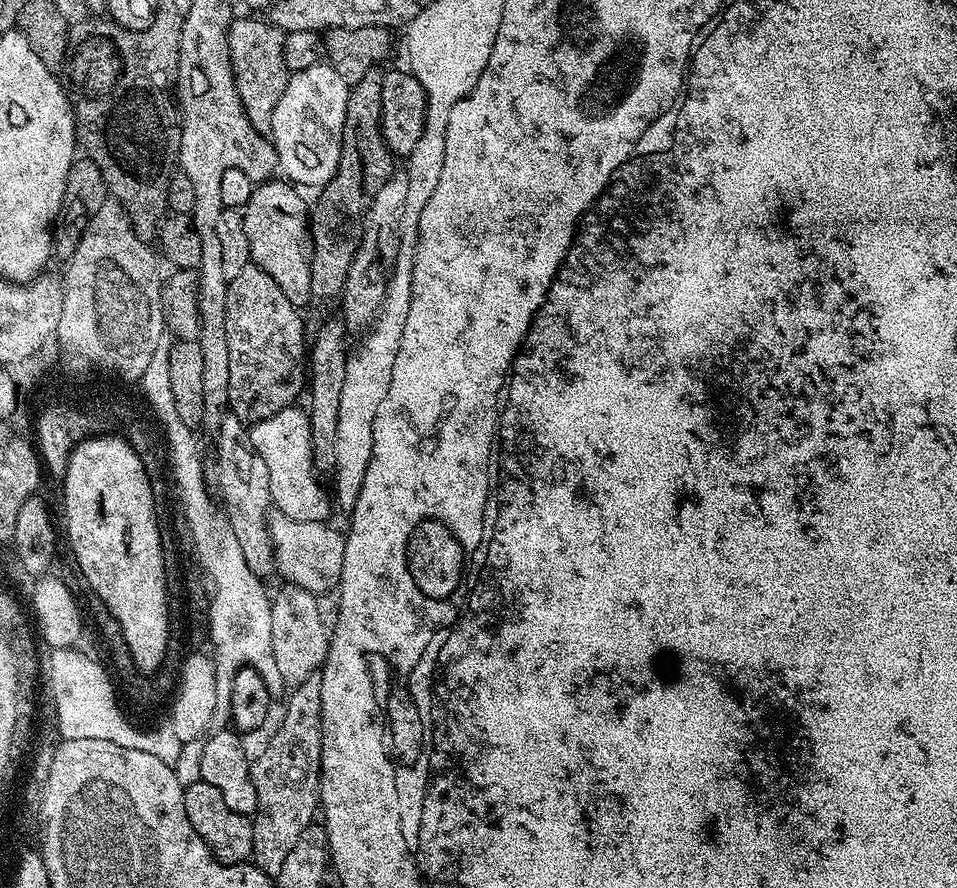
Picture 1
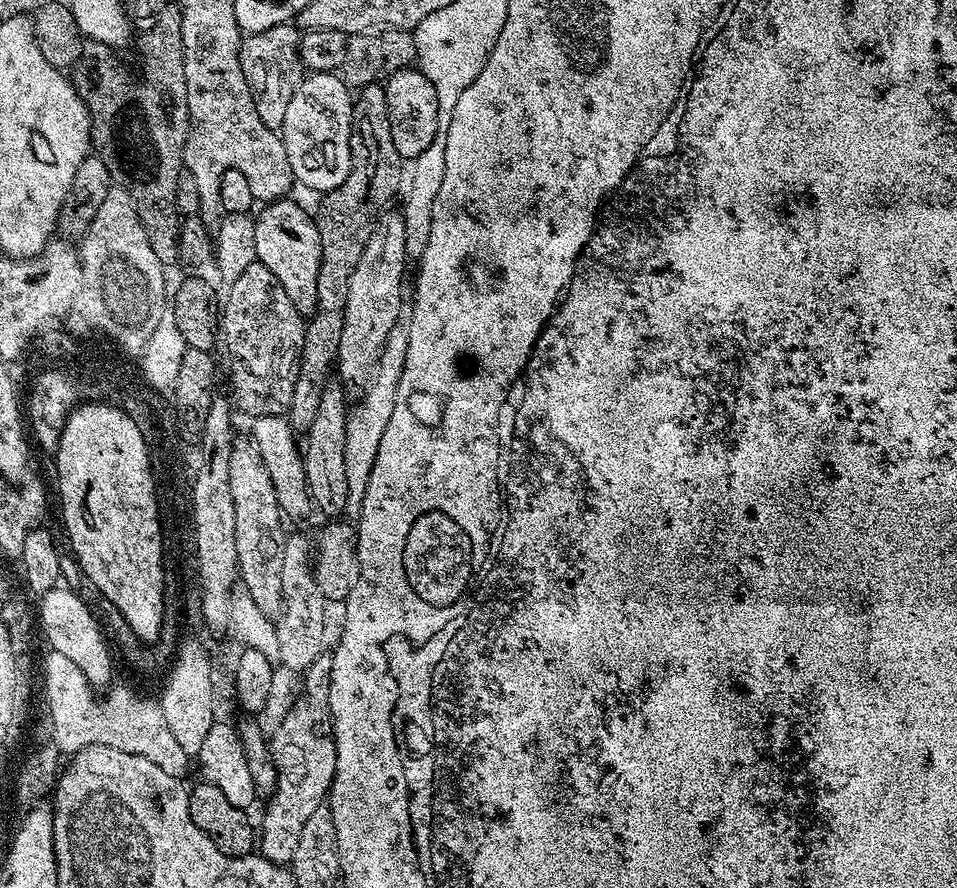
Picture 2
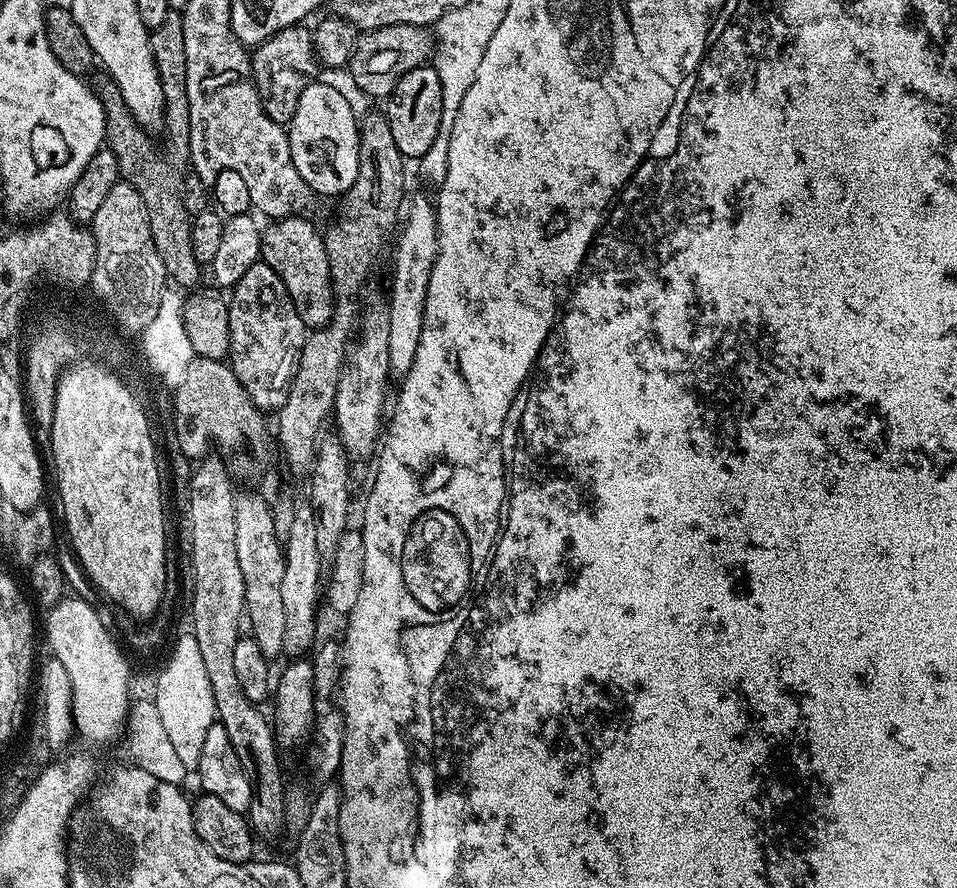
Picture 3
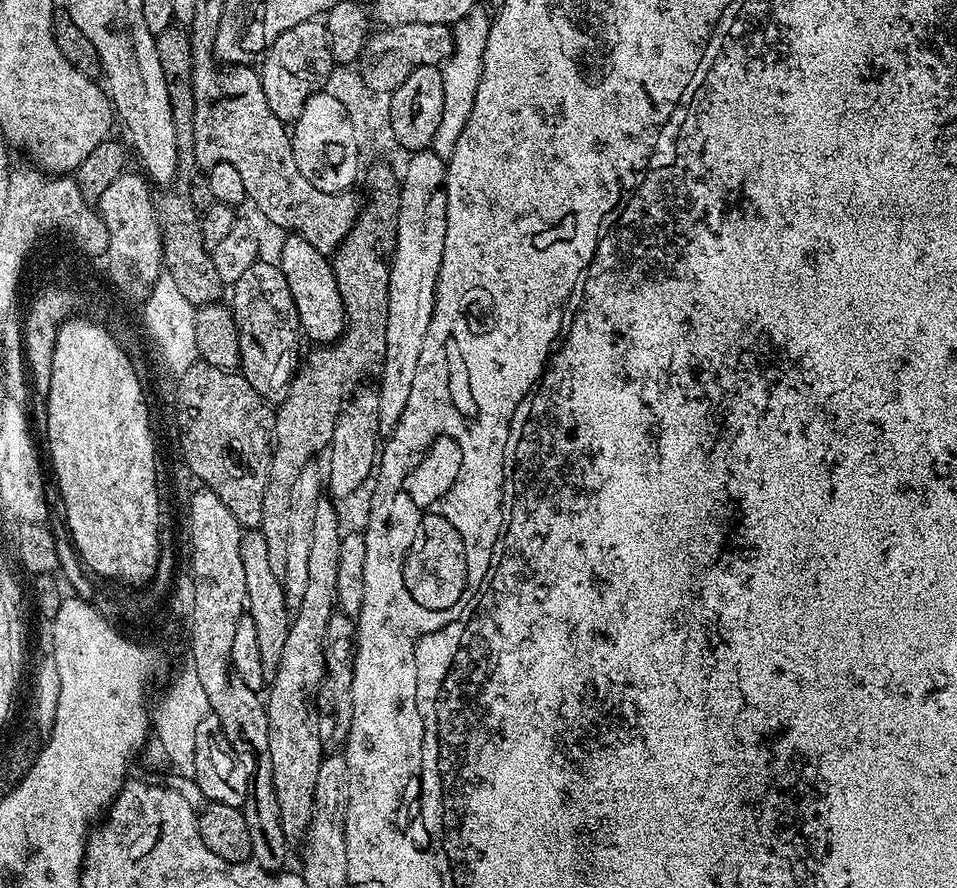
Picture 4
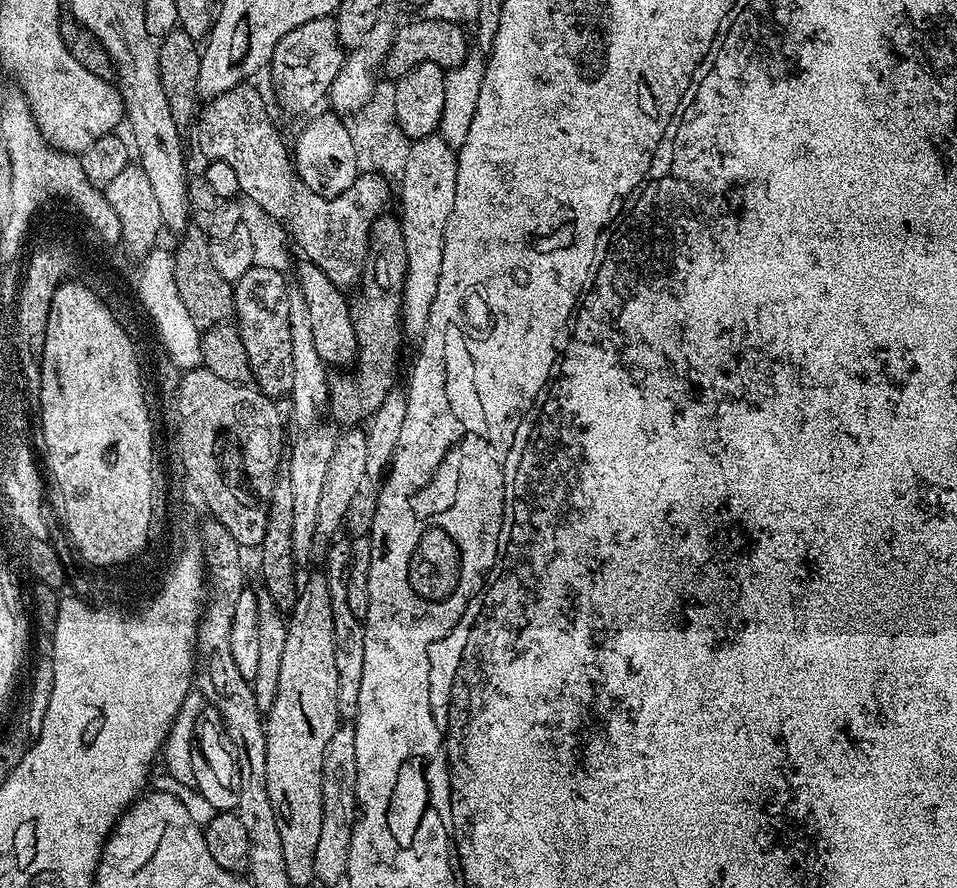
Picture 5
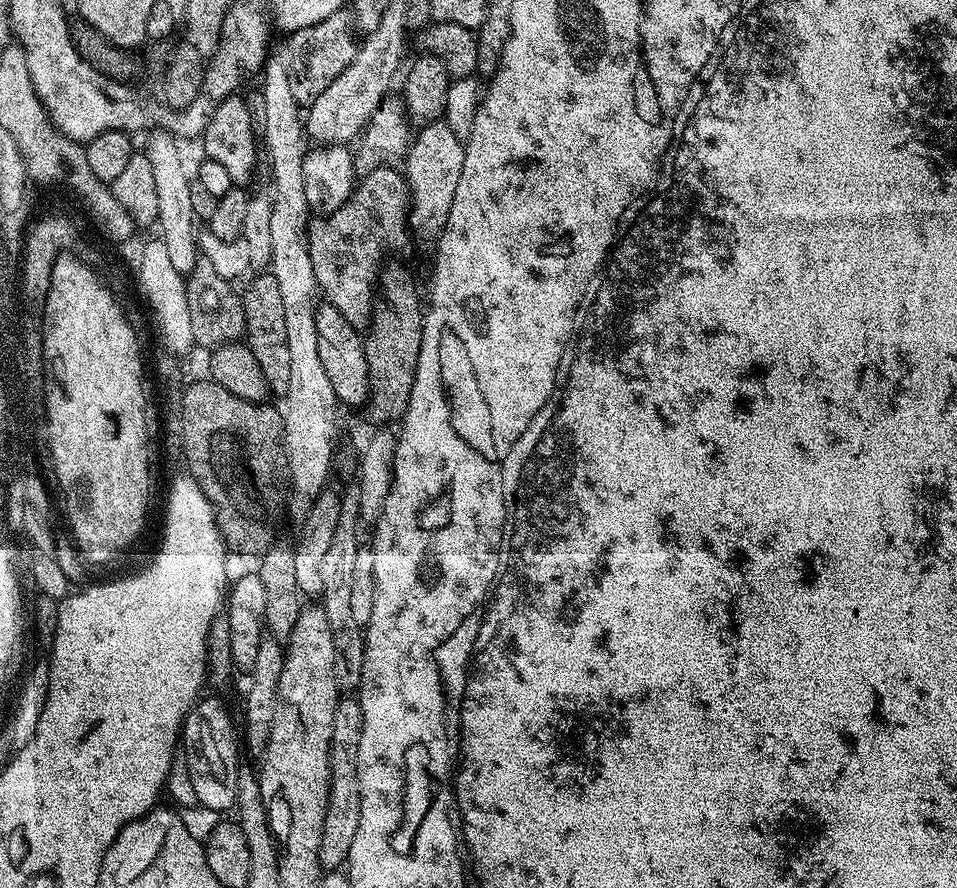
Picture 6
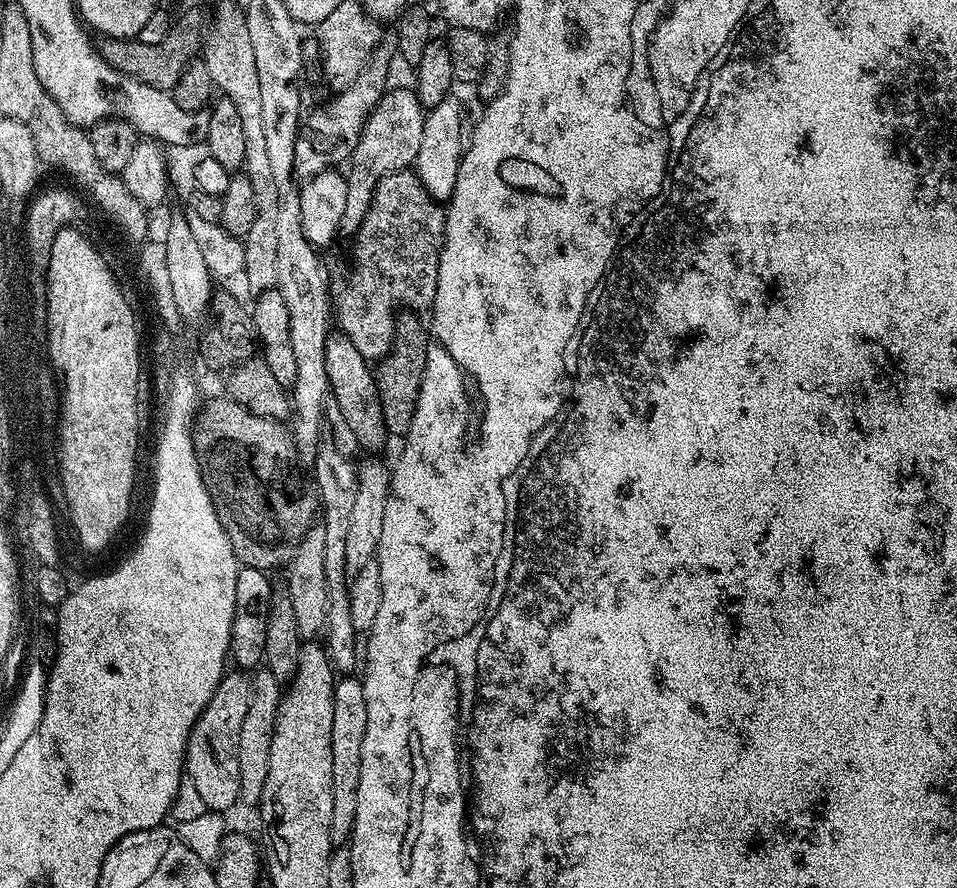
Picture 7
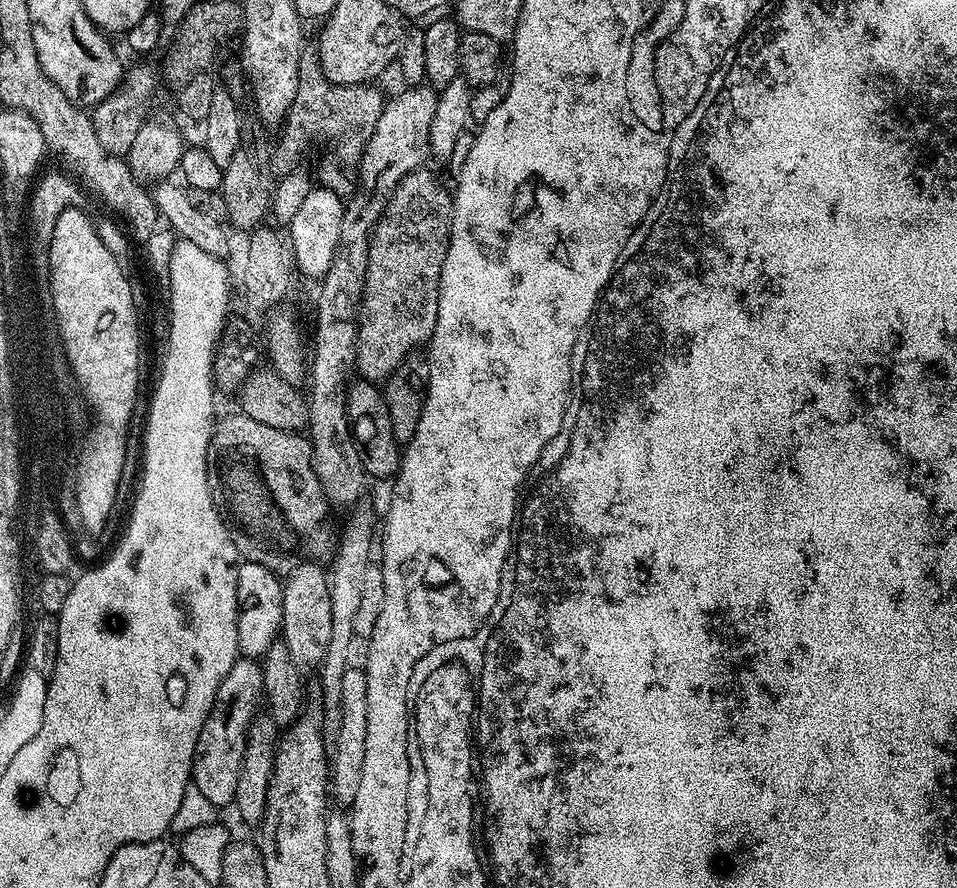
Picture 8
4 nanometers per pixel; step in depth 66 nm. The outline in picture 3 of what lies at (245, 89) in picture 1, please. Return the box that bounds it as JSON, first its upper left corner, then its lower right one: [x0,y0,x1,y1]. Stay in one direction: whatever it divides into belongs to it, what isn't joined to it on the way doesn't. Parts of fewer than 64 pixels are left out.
[250,26,318,125]

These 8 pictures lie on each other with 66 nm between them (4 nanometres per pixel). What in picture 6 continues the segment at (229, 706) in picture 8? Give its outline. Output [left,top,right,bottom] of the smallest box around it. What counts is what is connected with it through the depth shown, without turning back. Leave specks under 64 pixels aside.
[182,695,242,814]

